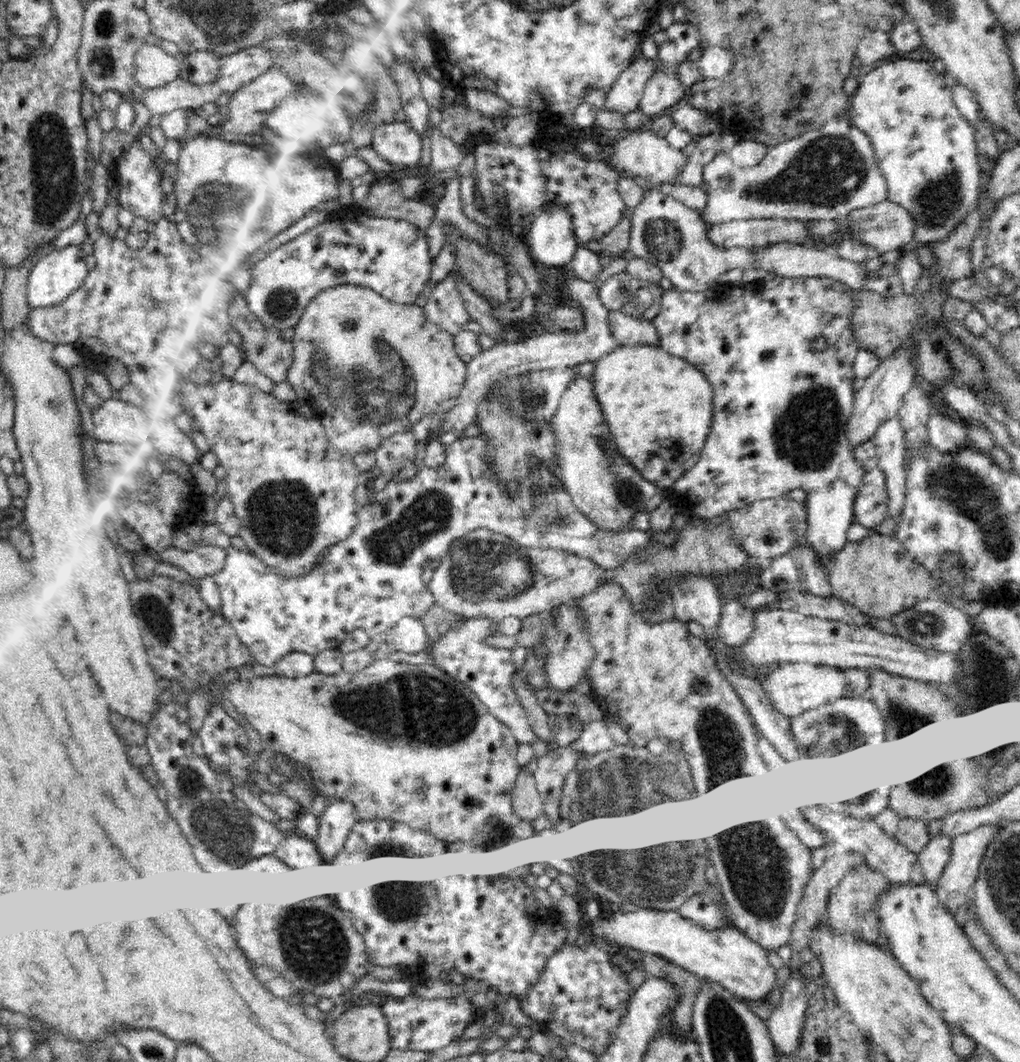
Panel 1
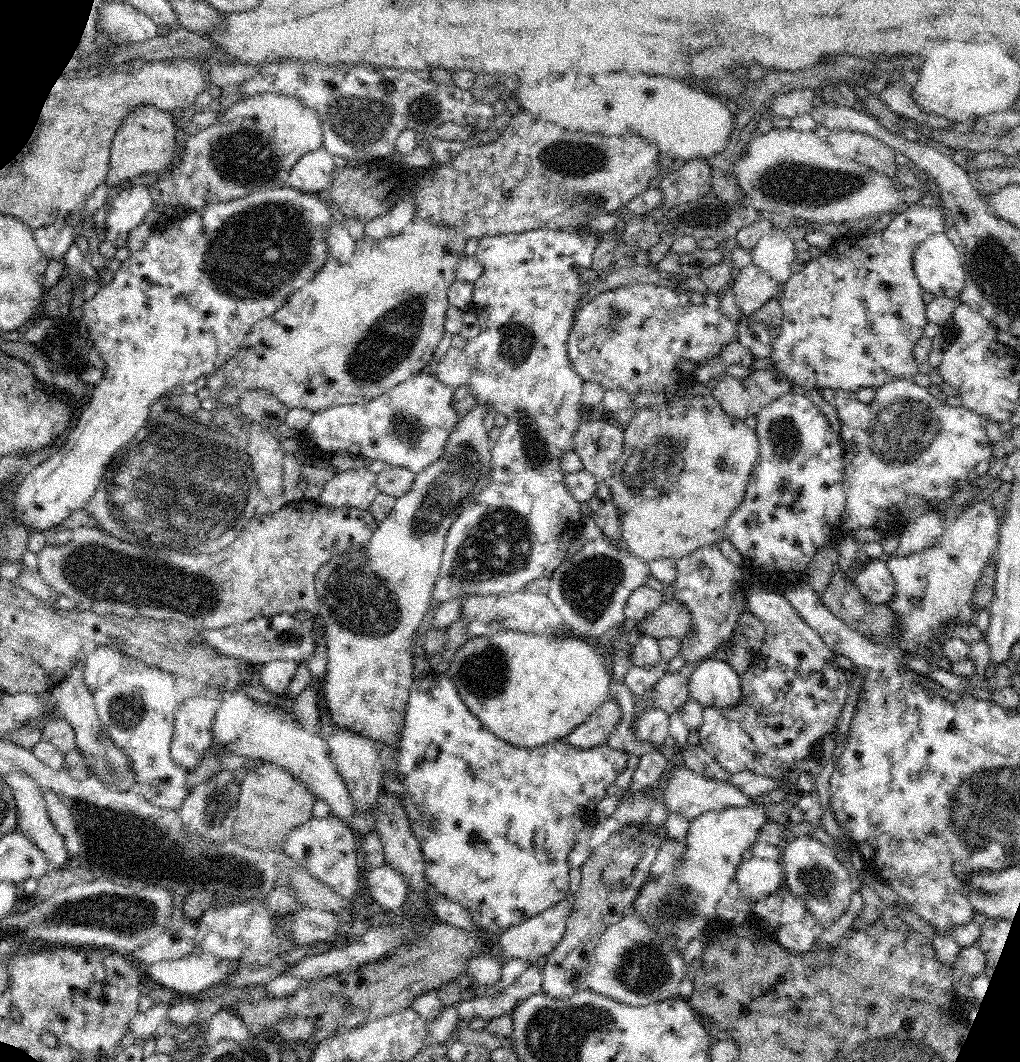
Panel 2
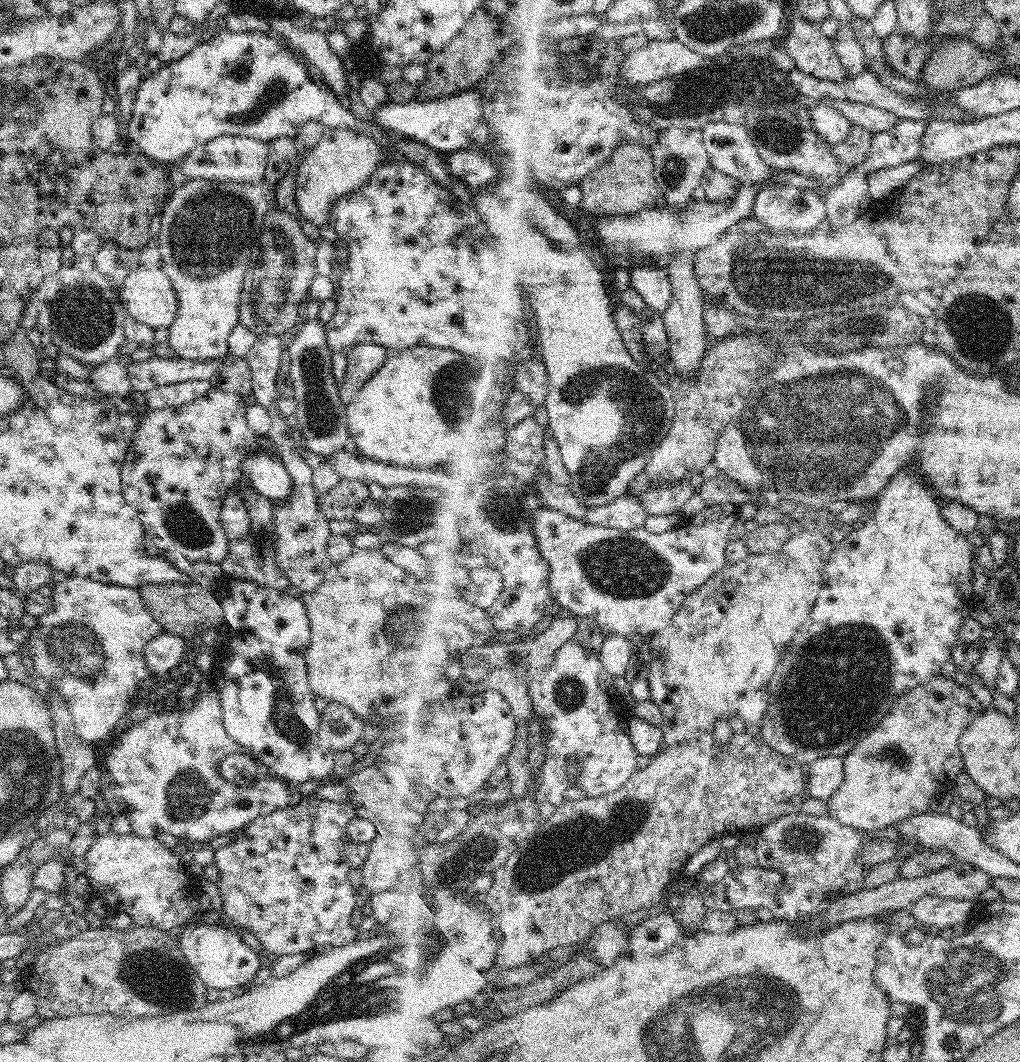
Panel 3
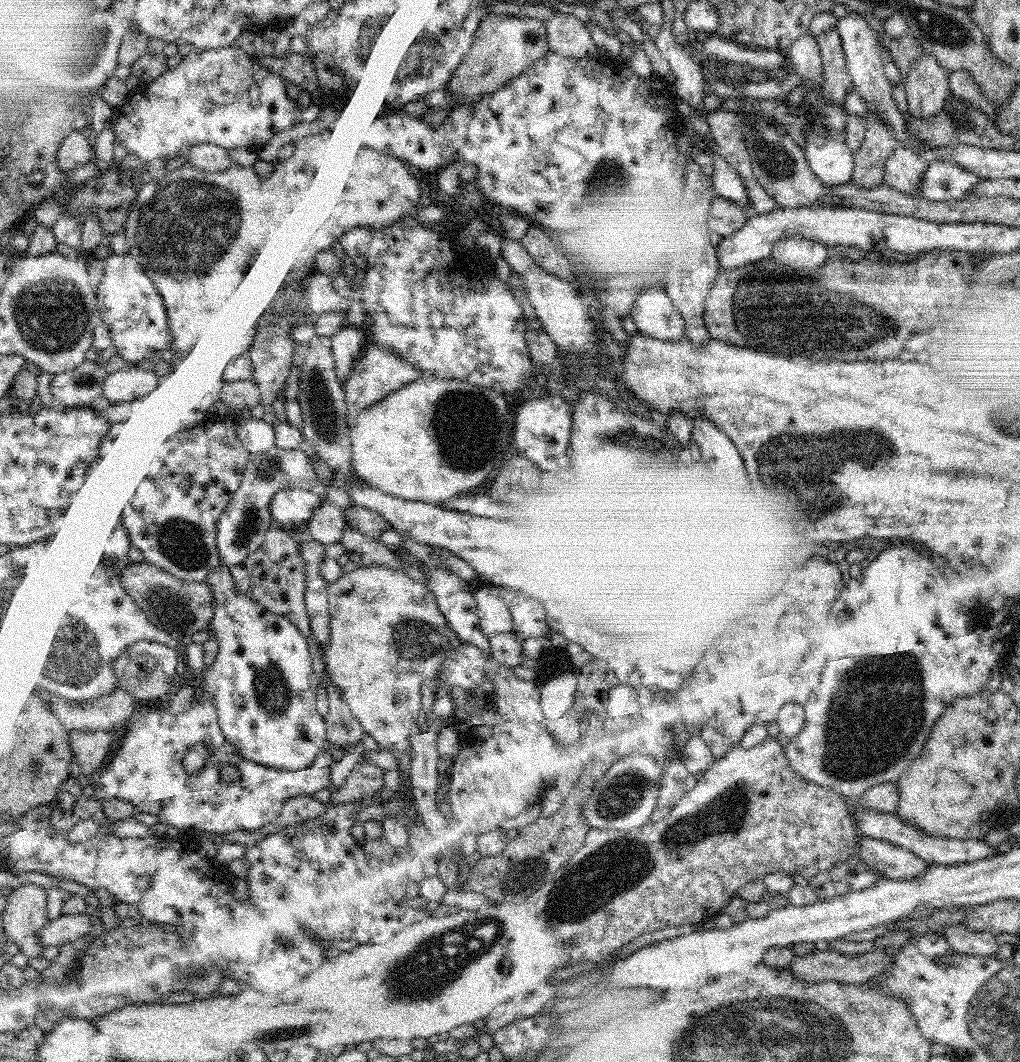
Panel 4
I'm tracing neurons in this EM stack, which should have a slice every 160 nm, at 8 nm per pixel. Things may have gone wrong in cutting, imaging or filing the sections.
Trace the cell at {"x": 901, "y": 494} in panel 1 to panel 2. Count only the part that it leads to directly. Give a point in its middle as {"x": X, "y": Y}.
{"x": 386, "y": 887}

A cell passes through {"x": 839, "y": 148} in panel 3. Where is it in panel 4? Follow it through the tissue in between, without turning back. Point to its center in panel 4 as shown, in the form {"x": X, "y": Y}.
{"x": 869, "y": 166}

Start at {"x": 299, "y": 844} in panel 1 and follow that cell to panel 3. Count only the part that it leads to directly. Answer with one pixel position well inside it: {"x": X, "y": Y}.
{"x": 825, "y": 776}

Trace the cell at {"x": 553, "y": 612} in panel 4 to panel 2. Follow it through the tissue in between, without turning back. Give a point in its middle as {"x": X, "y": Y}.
{"x": 408, "y": 427}

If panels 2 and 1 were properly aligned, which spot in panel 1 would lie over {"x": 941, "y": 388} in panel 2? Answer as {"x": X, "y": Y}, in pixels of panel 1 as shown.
{"x": 165, "y": 206}

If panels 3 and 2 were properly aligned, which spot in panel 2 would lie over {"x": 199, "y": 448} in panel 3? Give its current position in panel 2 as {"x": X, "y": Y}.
{"x": 760, "y": 714}

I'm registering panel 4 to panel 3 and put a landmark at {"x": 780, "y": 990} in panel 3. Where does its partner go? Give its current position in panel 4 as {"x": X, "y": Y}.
{"x": 828, "y": 1015}

